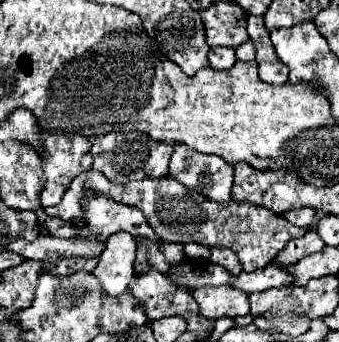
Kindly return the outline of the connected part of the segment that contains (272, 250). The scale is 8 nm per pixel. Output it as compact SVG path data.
M85 171L73 179L67 193L63 195L61 203L55 207L47 207L45 213L51 217L63 219L67 225L75 229L83 229L85 223L85 211L81 205L81 197L85 193L105 193L107 197L113 197L113 201L121 201L123 205L133 205L145 213L145 219L155 229L157 237L161 237L167 243L199 243L205 247L229 247L237 253L243 271L255 271L269 265L277 251L281 251L287 241L295 237L303 237L307 231L291 225L285 217L279 213L273 213L265 207L255 207L249 203L235 203L221 205L215 201L209 201L207 197L201 197L197 191L181 185L179 181L171 177L163 179L141 179L125 185L117 185L105 179L101 171Z

